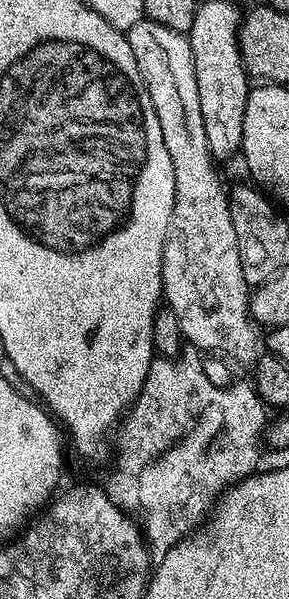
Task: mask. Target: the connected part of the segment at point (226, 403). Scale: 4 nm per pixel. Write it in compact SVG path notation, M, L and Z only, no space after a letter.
M194 348L184 349L173 358L152 358L149 376L145 376L141 392L118 427L115 467L105 483L107 495L121 509L133 512L150 553L155 556L169 552L169 548L188 537L191 531L199 529L224 490L256 473L259 442L261 446L269 422L268 407L250 381L235 382L227 387L214 386L199 358L202 358L200 351Z

